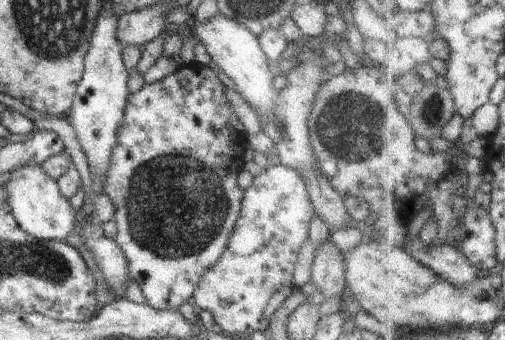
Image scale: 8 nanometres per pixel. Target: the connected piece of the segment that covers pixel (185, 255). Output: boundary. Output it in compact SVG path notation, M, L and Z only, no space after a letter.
M198 62L189 65L180 66L174 74L169 74L166 78L154 82L154 84L144 84L136 92L129 92L124 107L124 116L118 128L117 146L114 147L108 176L104 180L104 194L112 200L114 204L114 222L117 224L118 232L115 237L116 244L122 248L128 276L134 280L142 290L147 304L154 310L178 312L178 308L193 296L194 290L198 288L198 282L202 280L202 274L212 268L220 256L226 252L230 235L240 216L242 208L242 197L244 185L242 177L244 176L244 150L248 147L246 143L247 132L244 125L238 120L232 110L230 103L224 92L224 85L216 76L216 69L211 66L205 66Z

